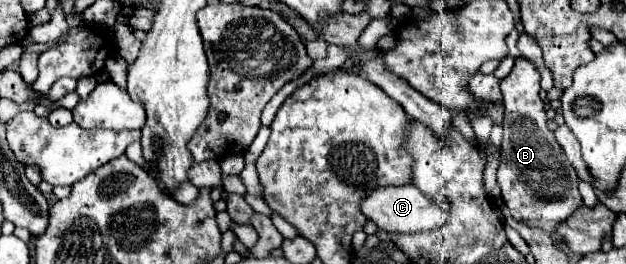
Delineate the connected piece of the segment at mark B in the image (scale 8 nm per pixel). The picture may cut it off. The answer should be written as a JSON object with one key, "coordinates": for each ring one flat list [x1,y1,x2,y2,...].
{"coordinates":[[517,59,511,75,501,81,505,121,501,141,503,159,497,169,497,183,505,205,517,221,553,233,559,223,583,205,583,199,577,189,579,177,555,141,553,131,547,127,545,103,539,97,539,79,541,75,533,61]]}

